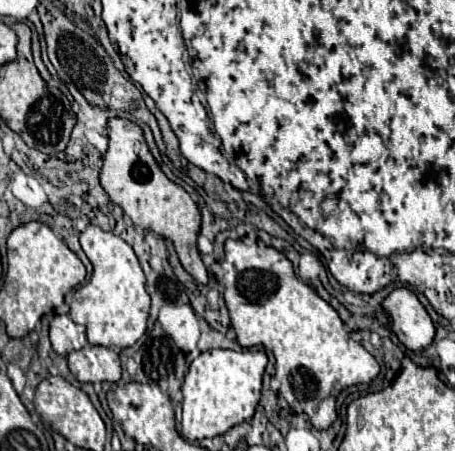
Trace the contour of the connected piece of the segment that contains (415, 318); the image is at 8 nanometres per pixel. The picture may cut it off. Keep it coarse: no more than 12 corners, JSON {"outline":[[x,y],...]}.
{"outline":[[398,287],[382,301],[390,329],[412,351],[434,323],[418,297]]}

